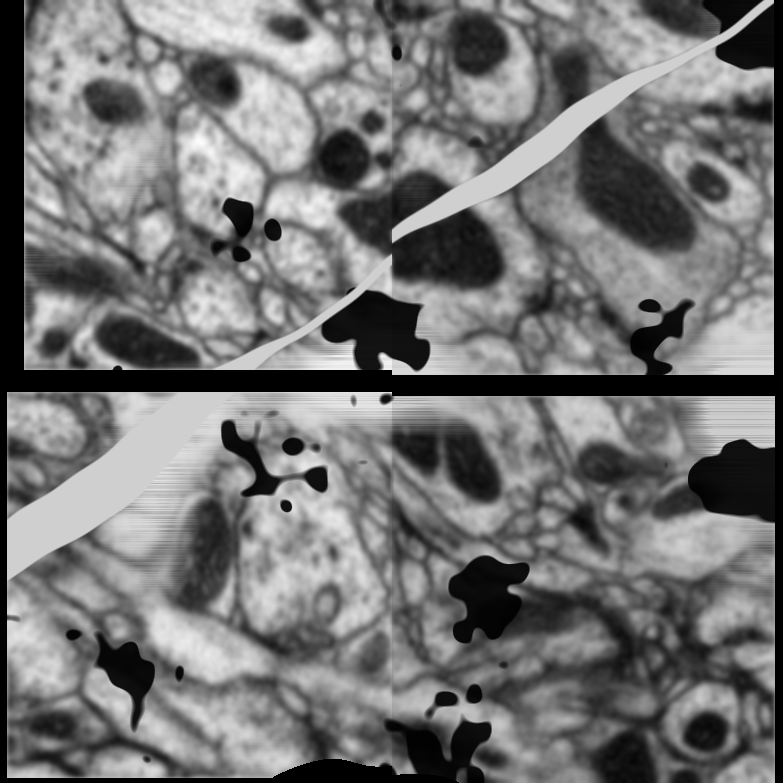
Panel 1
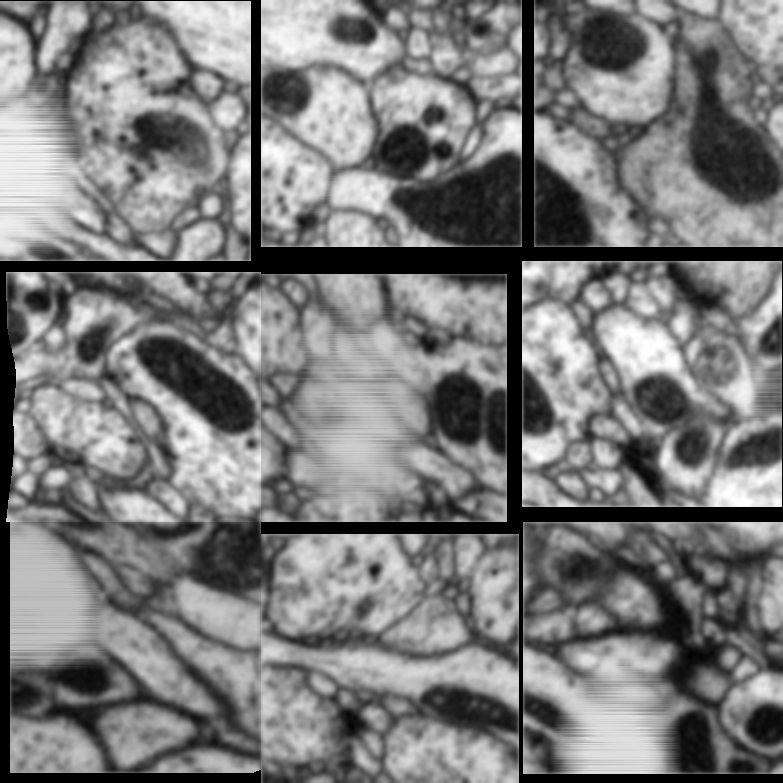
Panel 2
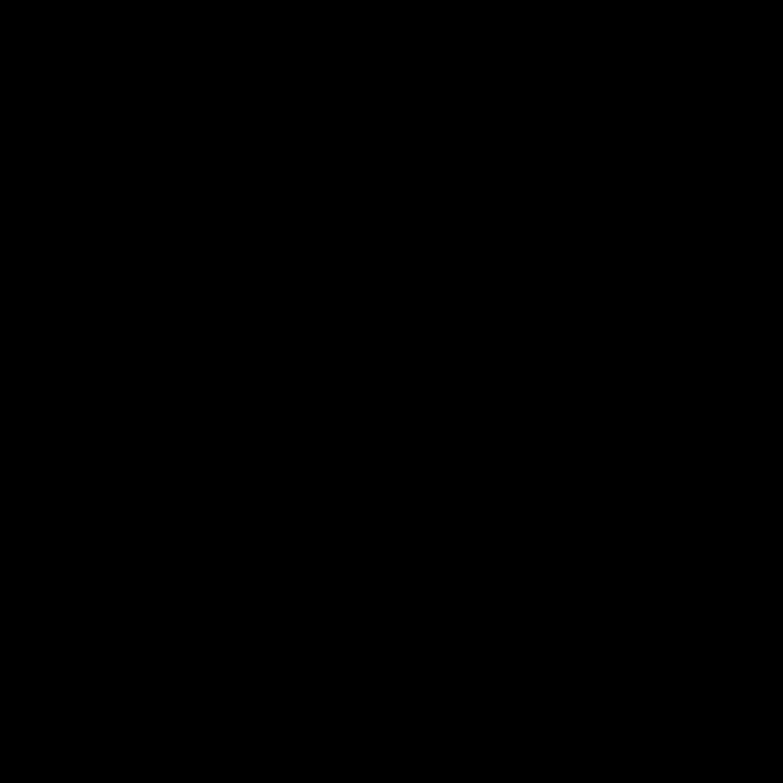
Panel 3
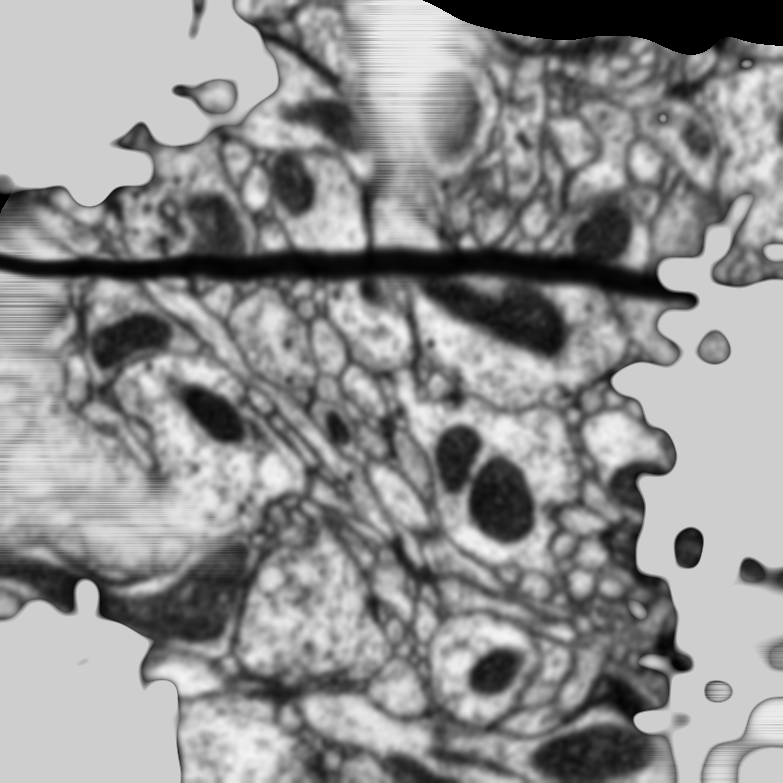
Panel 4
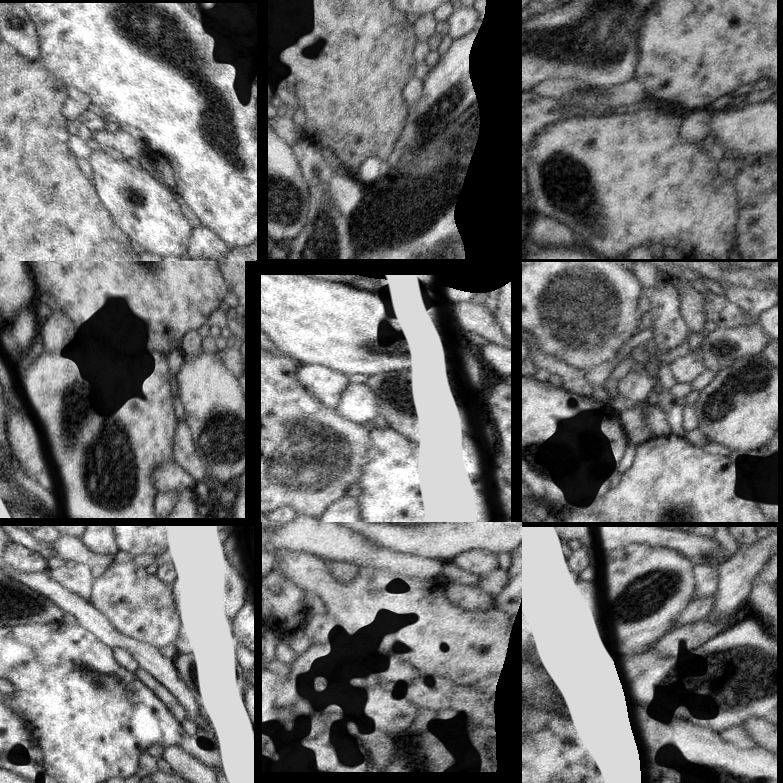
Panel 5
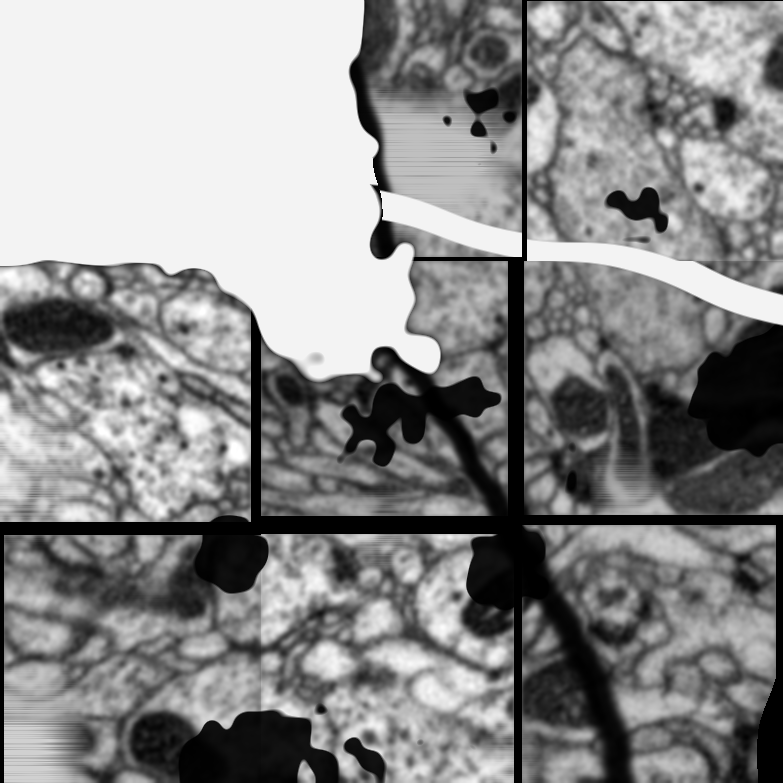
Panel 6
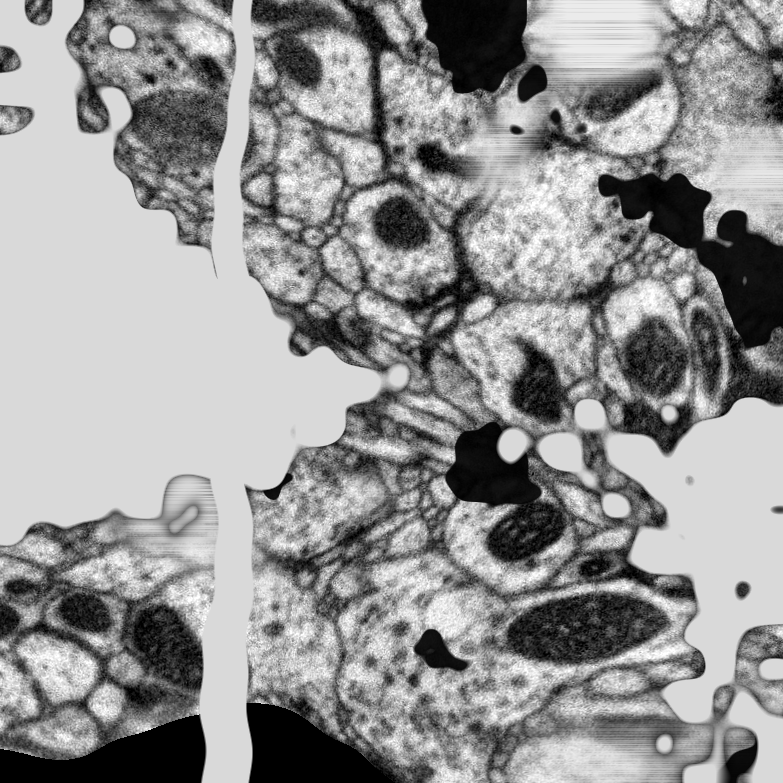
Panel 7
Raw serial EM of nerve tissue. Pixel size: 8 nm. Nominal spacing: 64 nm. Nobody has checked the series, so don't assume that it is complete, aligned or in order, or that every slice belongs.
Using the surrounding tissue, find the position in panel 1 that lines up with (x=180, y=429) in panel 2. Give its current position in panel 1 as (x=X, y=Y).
(x=122, y=404)

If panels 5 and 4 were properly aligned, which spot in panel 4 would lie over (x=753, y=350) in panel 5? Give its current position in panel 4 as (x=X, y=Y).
(x=614, y=199)

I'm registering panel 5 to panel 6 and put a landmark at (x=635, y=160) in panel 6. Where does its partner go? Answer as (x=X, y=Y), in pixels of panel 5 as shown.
(x=53, y=167)

